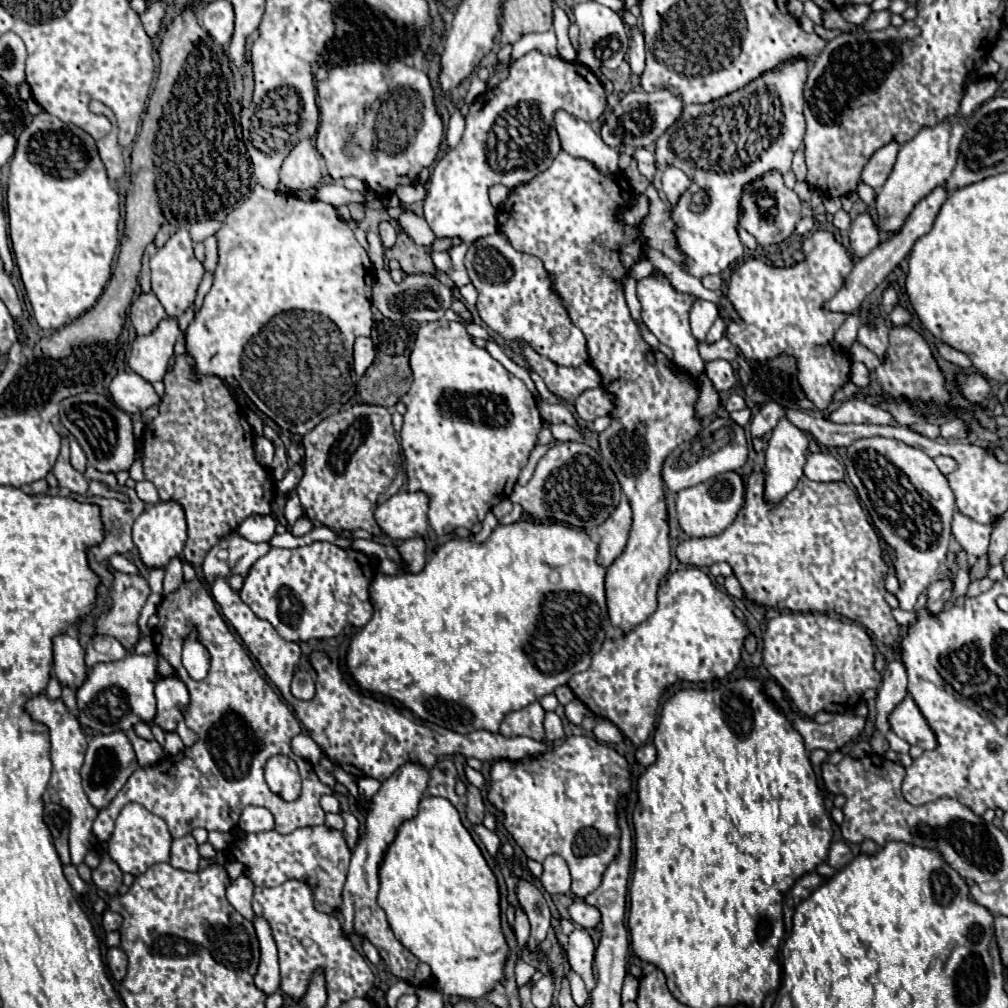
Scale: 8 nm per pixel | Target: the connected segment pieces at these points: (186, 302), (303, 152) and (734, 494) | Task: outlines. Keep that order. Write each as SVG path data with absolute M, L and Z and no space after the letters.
M178 229L178 233L174 233L166 241L166 245L162 249L158 249L158 253L150 259L150 269L152 269L152 291L154 291L154 295L160 299L162 307L166 309L166 313L170 317L180 317L192 305L192 301L196 297L198 283L204 275L202 263L194 257L192 239L190 239L188 231Z
M304 139L286 157L280 169L280 181L290 191L308 191L314 189L320 183L320 179L320 155L314 149L312 141Z
M722 473L716 479L704 481L700 485L682 489L676 493L678 523L688 537L714 537L720 535L744 505L744 481L738 473Z

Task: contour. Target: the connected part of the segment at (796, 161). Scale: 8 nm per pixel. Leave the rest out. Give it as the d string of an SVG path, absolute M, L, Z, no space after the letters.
M798 149L794 159L792 159L792 171L796 175L796 181L804 181L804 177L806 177L806 163L804 163L804 153L802 151L804 149Z

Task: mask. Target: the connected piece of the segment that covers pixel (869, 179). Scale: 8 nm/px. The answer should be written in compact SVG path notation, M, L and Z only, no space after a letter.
M896 141L888 143L888 145L884 145L880 151L876 151L876 153L870 157L870 161L866 163L864 171L862 171L862 181L864 181L866 185L870 185L872 189L878 191L878 189L886 183L886 179L888 179L892 167L894 167L896 153L898 153L898 143L896 143Z

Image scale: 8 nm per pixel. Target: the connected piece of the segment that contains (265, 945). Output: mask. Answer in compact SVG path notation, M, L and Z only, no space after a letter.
M254 915L254 929L260 941L260 965L258 973L254 977L254 983L258 989L264 993L272 995L280 989L280 971L278 971L278 953L276 953L276 943L272 939L272 931L268 921L264 921L260 915Z

